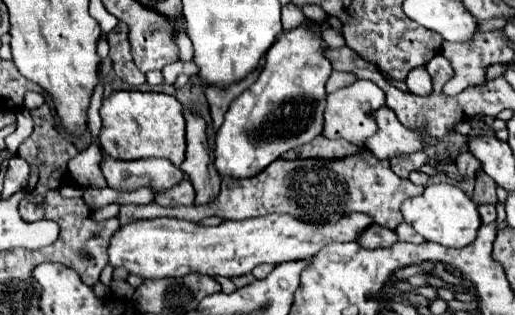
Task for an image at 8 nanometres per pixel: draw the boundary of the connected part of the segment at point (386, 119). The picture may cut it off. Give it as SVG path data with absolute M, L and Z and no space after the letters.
M379 107L373 111L373 117L377 119L377 135L365 139L365 147L377 157L377 159L393 159L403 153L415 153L423 151L423 141L427 139L425 133L407 129L399 123L393 111L389 107Z

